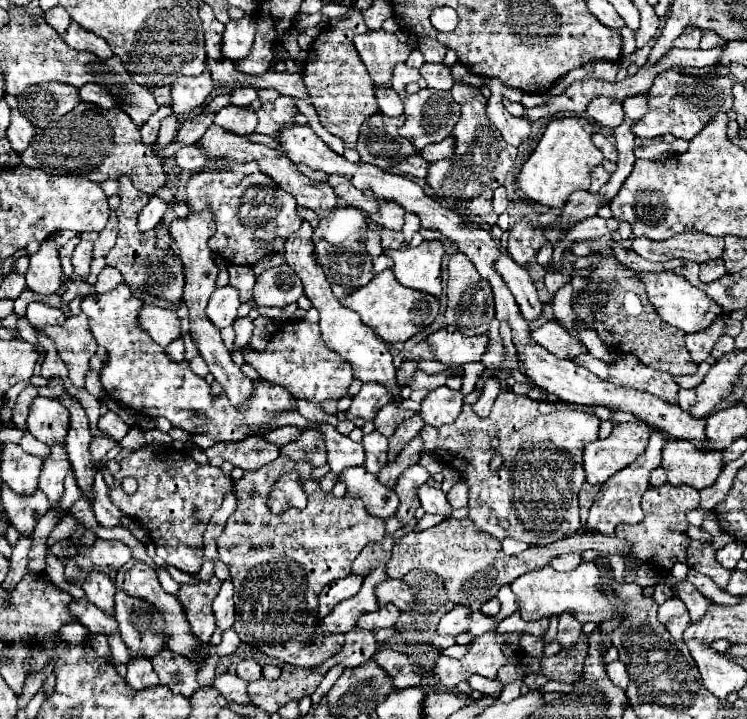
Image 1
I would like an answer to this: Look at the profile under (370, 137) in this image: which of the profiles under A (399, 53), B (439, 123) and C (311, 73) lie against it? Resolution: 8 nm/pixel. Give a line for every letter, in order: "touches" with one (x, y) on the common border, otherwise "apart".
A: apart
B: touches (404, 137)
C: touches (361, 126)

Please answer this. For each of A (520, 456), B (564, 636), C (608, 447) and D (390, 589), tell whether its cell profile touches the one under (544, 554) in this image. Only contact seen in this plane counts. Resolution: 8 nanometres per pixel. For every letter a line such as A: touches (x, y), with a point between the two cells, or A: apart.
A: touches (482, 530)
B: apart
C: apart
D: touches (395, 578)

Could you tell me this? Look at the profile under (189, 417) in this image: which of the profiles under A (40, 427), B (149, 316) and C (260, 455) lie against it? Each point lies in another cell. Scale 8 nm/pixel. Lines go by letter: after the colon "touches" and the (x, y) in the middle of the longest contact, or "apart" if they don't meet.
A: apart
B: touches (144, 331)
C: touches (236, 440)

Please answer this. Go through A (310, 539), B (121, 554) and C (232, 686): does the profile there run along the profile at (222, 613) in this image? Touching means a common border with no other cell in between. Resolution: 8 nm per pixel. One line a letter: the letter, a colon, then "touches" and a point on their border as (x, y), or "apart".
A: touches (233, 601)
B: apart
C: apart

